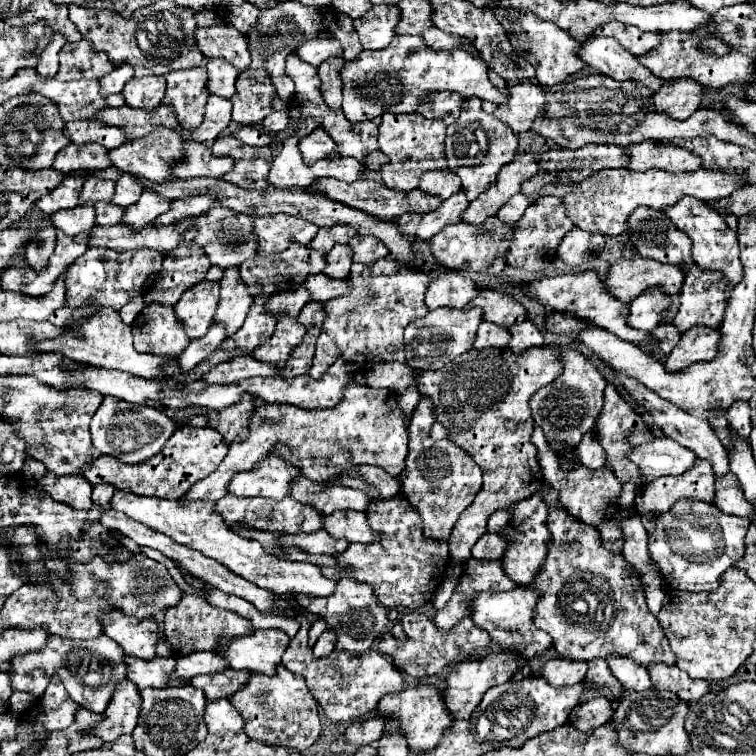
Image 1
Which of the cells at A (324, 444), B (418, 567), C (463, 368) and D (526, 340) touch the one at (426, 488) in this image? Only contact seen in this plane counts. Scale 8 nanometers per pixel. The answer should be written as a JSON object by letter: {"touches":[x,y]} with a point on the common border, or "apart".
{"A":{"touches":[408,448]},"B":{"touches":[421,521]},"C":{"touches":[480,486]},"D":"apart"}

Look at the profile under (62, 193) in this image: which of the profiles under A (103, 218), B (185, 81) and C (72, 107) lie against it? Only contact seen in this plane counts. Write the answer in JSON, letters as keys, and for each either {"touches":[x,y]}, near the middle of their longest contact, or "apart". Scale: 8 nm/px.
{"A":"apart","B":"apart","C":"apart"}

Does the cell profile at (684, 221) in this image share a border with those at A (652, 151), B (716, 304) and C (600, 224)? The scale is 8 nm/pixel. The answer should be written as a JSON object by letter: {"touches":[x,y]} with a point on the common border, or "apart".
{"A":"apart","B":{"touches":[712,270]},"C":{"touches":[683,197]}}

